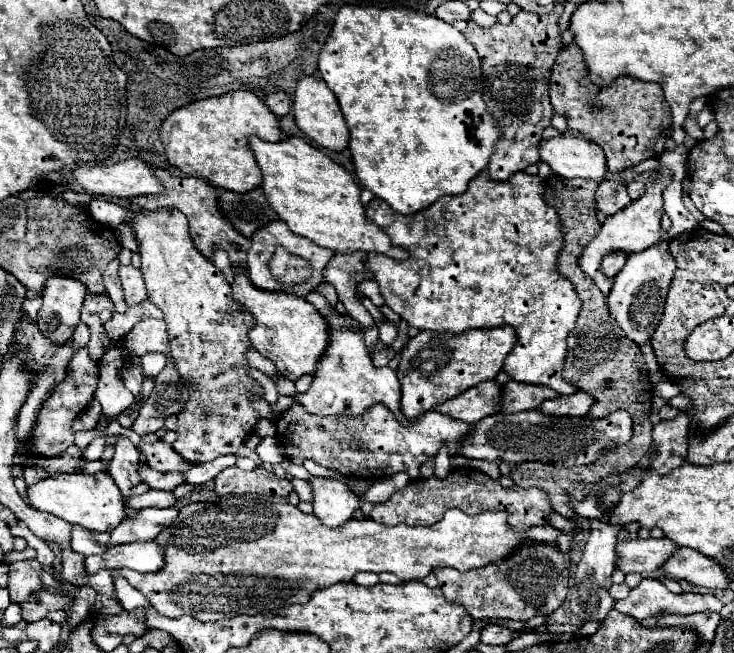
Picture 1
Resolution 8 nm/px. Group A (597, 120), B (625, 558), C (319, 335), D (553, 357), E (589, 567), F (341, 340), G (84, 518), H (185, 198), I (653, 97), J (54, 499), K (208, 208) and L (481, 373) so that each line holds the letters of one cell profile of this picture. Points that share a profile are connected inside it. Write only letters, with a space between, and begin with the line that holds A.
A I
B
C
D
E
F
G J
H K
L

